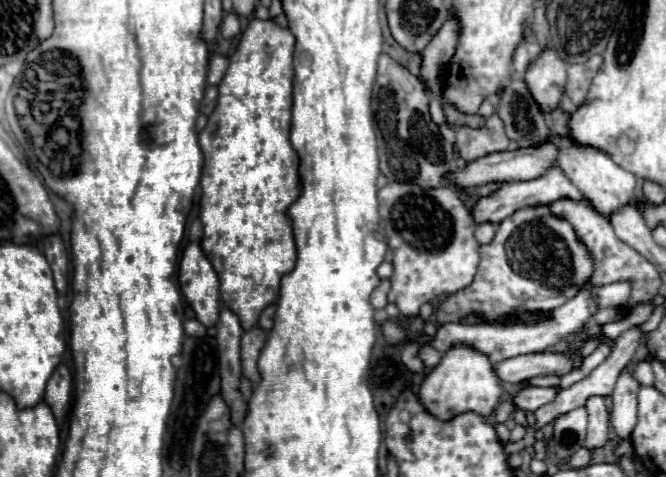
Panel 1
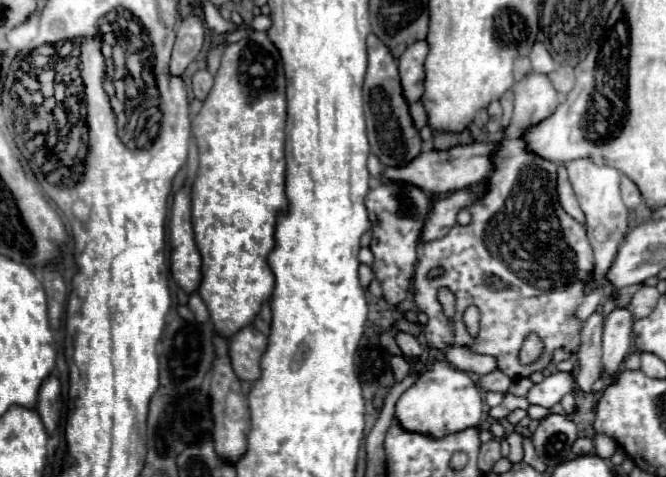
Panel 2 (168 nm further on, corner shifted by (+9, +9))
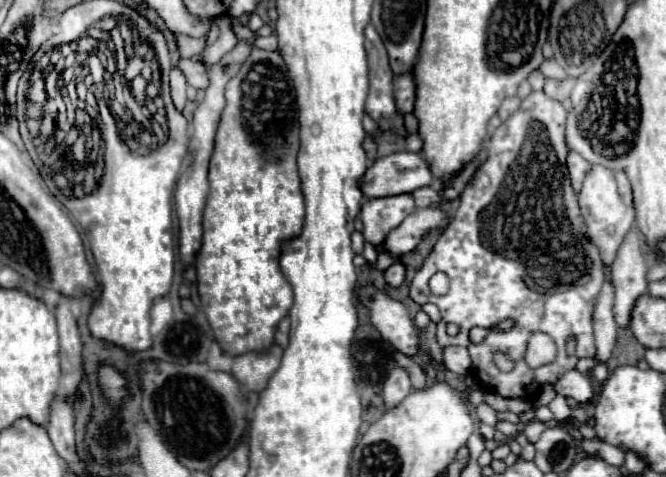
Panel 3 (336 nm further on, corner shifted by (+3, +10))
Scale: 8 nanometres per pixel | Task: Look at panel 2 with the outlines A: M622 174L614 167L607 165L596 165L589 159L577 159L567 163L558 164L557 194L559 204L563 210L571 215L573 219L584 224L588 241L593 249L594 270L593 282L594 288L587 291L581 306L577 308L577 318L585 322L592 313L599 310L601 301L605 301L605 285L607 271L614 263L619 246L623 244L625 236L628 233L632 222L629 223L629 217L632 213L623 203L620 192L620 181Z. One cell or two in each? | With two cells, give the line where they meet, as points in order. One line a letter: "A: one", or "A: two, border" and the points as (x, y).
A: two, border (564, 164), (572, 191), (584, 215), (584, 223)

